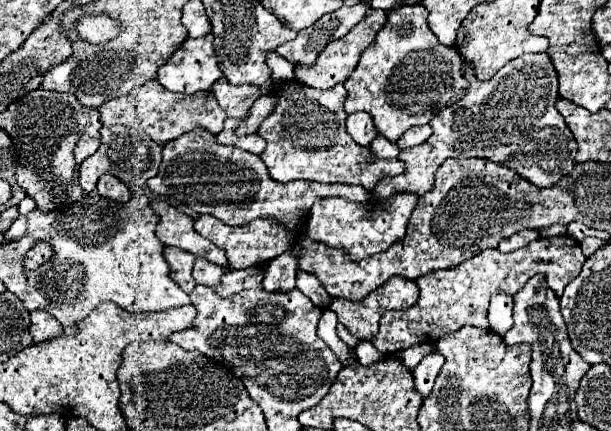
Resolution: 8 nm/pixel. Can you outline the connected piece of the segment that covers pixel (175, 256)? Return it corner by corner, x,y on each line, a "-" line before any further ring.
165,247
163,255
169,263
169,275
171,279
185,291
191,293
193,287
197,285
191,271
193,271
193,263
195,263
195,255
185,253
183,249
175,249
175,247

